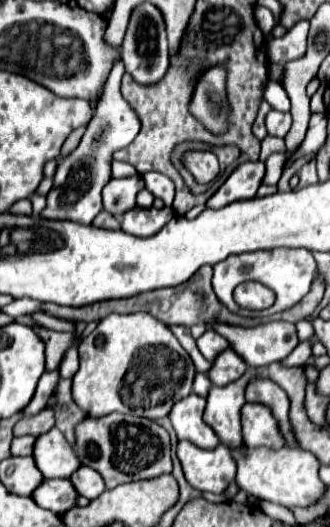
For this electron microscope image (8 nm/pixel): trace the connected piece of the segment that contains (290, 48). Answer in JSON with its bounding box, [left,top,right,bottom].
[267,20,309,62]

